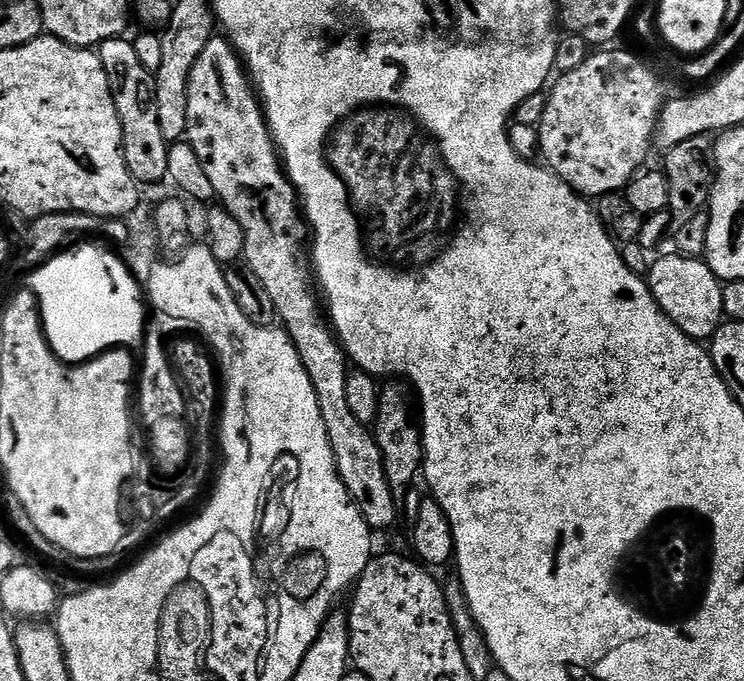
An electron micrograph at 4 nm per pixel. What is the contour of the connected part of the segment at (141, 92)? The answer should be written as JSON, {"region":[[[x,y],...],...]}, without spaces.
{"region":[[[128,38],[103,40],[98,45],[98,55],[106,70],[114,106],[122,126],[124,161],[137,185],[163,181],[168,174],[168,149],[162,138],[162,126],[158,126],[158,102],[156,101],[156,77],[142,66],[135,54],[133,41]]]}

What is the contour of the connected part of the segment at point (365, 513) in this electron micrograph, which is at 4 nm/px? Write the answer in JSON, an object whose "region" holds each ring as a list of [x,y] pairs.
{"region":[[[220,34],[213,35],[212,40],[206,42],[206,50],[198,54],[198,62],[194,62],[194,70],[190,70],[186,98],[186,142],[194,150],[194,154],[198,154],[202,170],[206,170],[210,177],[210,186],[214,186],[216,191],[215,199],[230,214],[234,214],[234,218],[238,218],[238,226],[242,226],[244,235],[243,263],[254,270],[258,282],[266,286],[266,294],[270,294],[270,302],[274,302],[279,323],[294,342],[302,358],[302,366],[306,366],[306,374],[310,374],[310,382],[314,382],[314,394],[318,394],[318,410],[322,410],[322,422],[326,422],[326,434],[336,459],[336,472],[368,527],[373,530],[390,527],[396,516],[398,520],[398,505],[387,481],[382,450],[369,425],[358,422],[358,418],[354,418],[354,413],[350,411],[346,402],[346,378],[350,371],[350,361],[344,355],[329,321],[322,315],[322,304],[317,291],[308,288],[310,268],[305,257],[304,260],[300,257],[306,252],[306,221],[296,187],[284,171],[276,143],[272,140],[272,132],[268,129],[268,121],[264,119],[263,107],[244,62],[232,43]]]}

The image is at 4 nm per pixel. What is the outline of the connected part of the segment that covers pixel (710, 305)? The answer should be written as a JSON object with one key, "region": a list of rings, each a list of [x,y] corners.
{"region":[[[671,254],[661,260],[651,261],[648,288],[658,302],[658,306],[679,326],[682,331],[697,342],[711,341],[725,319],[722,306],[724,289],[722,282],[712,273],[712,268],[703,259],[694,256]]]}

